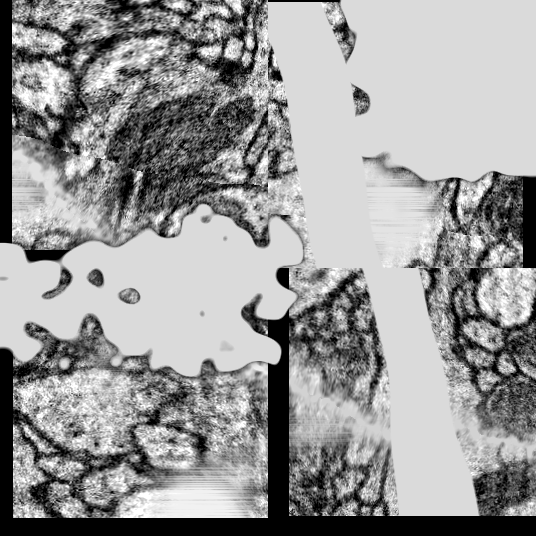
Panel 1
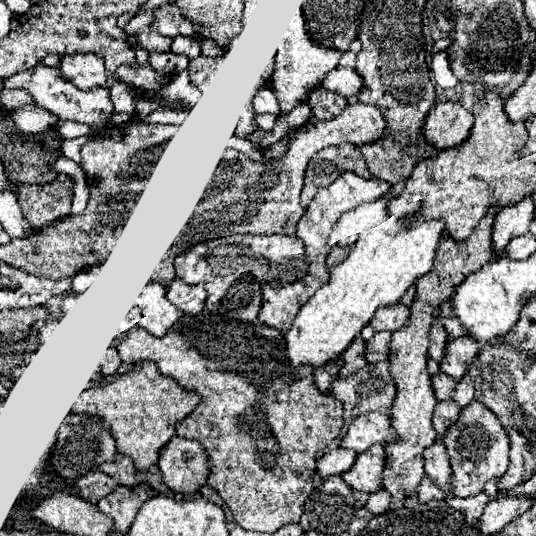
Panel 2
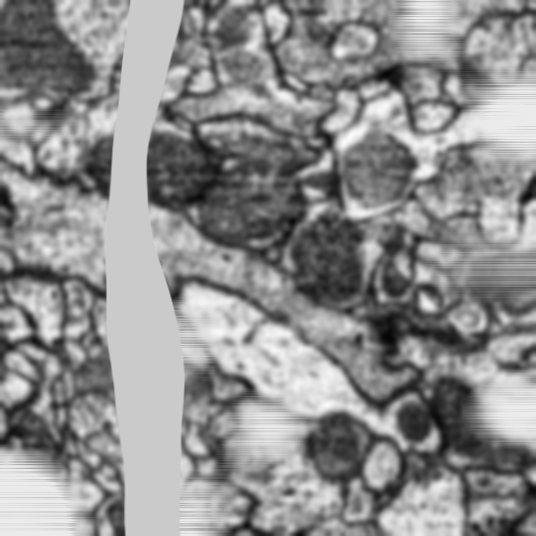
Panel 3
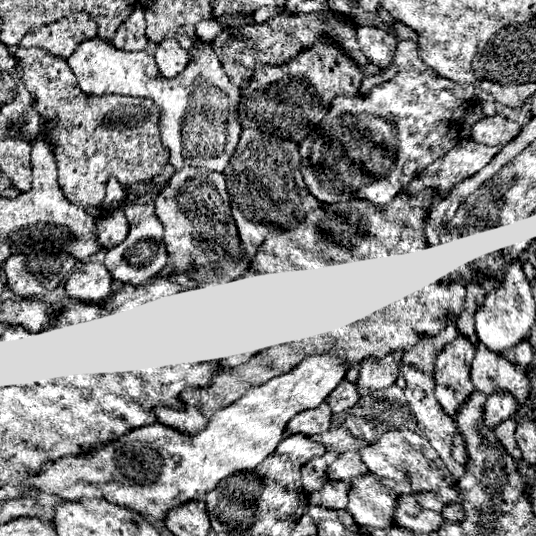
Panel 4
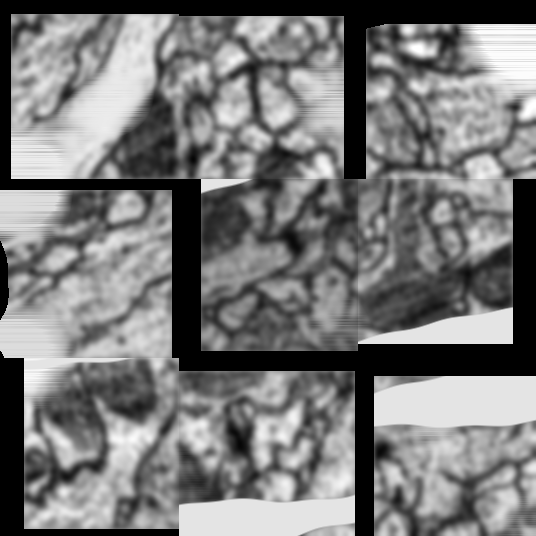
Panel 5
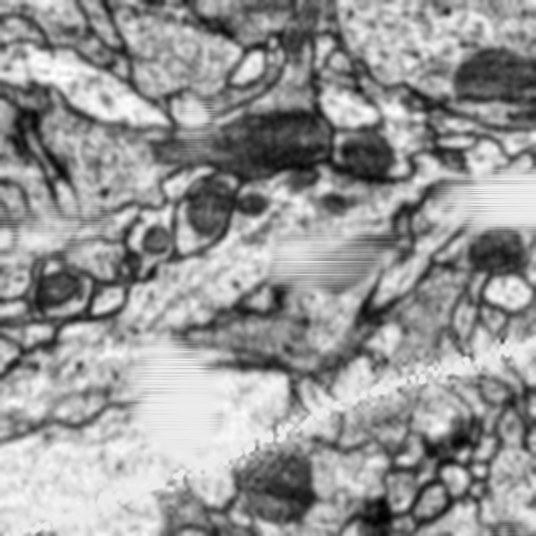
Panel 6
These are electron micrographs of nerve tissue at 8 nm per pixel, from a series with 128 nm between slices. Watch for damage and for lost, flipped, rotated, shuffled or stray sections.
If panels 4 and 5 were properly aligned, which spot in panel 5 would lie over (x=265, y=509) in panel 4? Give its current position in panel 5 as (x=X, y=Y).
(x=174, y=143)

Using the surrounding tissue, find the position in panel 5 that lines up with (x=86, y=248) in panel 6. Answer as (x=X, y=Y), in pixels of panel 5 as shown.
(x=463, y=509)

